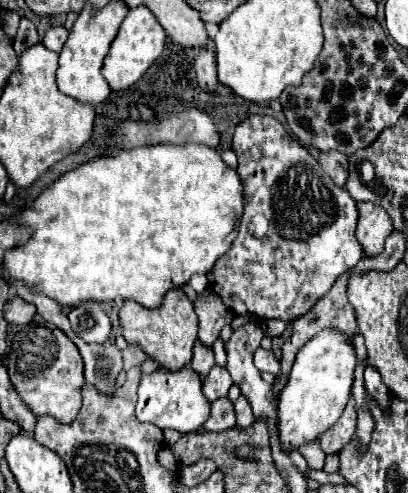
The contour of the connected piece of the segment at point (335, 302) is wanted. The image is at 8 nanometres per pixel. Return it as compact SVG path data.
M342 275L342 277L334 283L334 287L332 287L304 317L296 319L296 321L292 323L294 333L292 333L292 337L282 345L280 375L278 375L278 377L274 379L274 383L272 383L272 393L278 395L278 393L282 391L282 387L286 385L286 379L288 379L288 375L290 375L290 369L292 369L292 363L294 363L294 357L296 357L298 349L300 349L306 341L310 341L314 335L318 335L318 333L324 331L324 329L330 329L330 331L338 331L338 333L346 335L348 339L354 337L354 333L356 333L356 317L354 317L354 311L350 309L350 303L348 303L348 299L346 299L346 283L348 283L348 275Z

